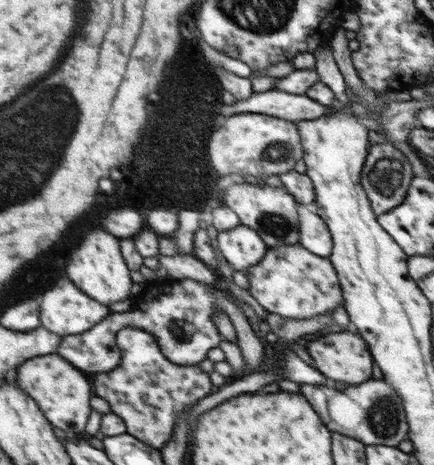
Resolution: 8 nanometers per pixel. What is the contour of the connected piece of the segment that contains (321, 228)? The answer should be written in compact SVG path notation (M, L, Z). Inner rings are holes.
M300 204L297 207L299 213L299 240L301 246L308 248L312 254L322 258L331 258L333 246L332 233L327 223L310 206Z

